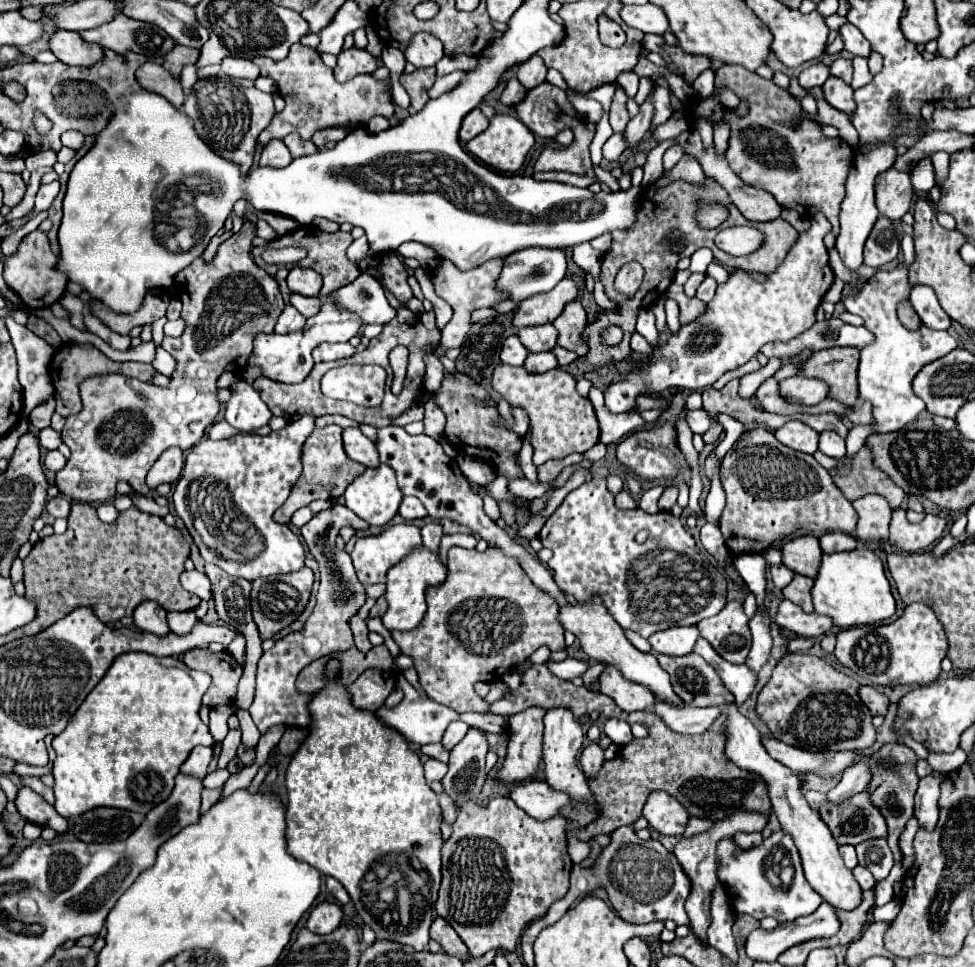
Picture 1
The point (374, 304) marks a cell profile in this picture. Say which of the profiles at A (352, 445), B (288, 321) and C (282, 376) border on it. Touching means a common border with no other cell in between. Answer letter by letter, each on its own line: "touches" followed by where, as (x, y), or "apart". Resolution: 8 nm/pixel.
A: apart
B: apart
C: touches (346, 308)

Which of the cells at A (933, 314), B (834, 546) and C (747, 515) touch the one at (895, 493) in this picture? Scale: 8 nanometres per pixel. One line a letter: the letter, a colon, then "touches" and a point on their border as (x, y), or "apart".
A: apart
B: apart
C: touches (838, 486)

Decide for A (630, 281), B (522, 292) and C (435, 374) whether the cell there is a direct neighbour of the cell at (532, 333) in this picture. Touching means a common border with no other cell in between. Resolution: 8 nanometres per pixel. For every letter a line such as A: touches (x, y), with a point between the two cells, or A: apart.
A: apart
B: apart
C: apart

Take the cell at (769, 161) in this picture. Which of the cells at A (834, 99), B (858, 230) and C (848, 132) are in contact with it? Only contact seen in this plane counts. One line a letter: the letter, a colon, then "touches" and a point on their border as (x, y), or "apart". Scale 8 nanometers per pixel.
A: apart
B: touches (844, 195)
C: touches (848, 143)

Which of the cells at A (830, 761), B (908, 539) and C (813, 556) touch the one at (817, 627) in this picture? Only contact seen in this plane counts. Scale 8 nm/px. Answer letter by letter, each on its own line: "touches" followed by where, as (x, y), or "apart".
A: apart
B: apart
C: apart

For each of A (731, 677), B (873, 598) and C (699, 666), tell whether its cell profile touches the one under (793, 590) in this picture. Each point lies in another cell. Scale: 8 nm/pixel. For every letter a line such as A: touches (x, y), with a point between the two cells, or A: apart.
A: apart
B: touches (811, 596)
C: apart

